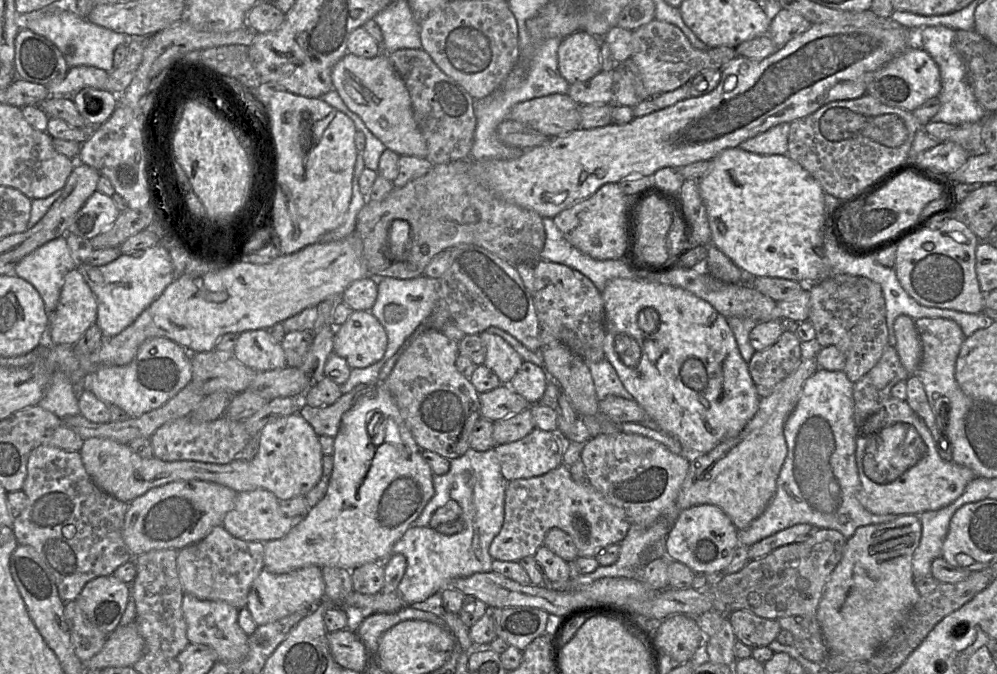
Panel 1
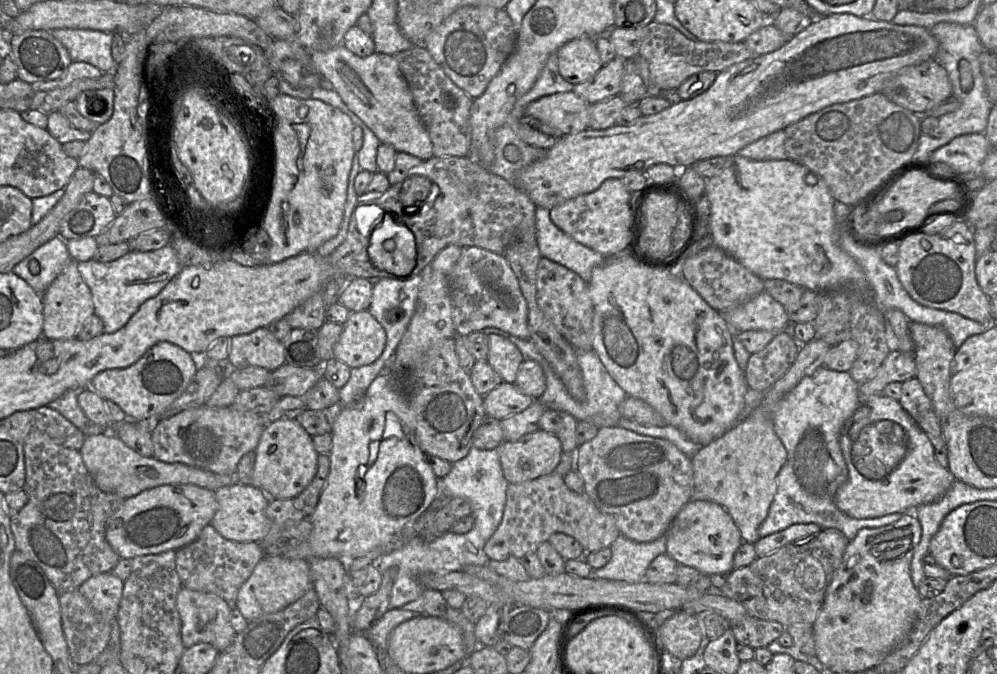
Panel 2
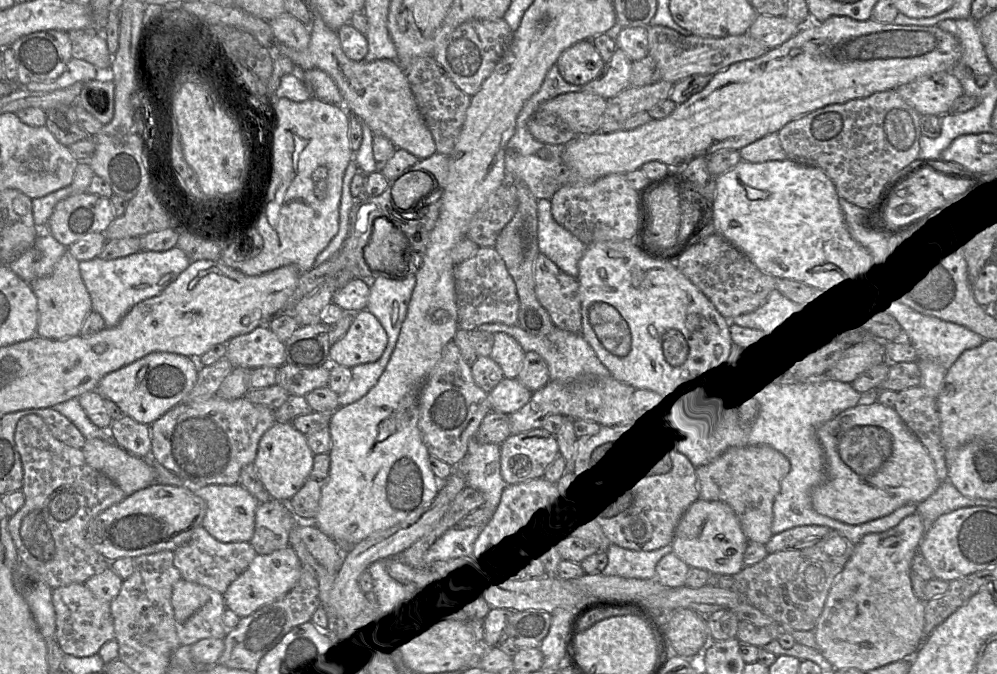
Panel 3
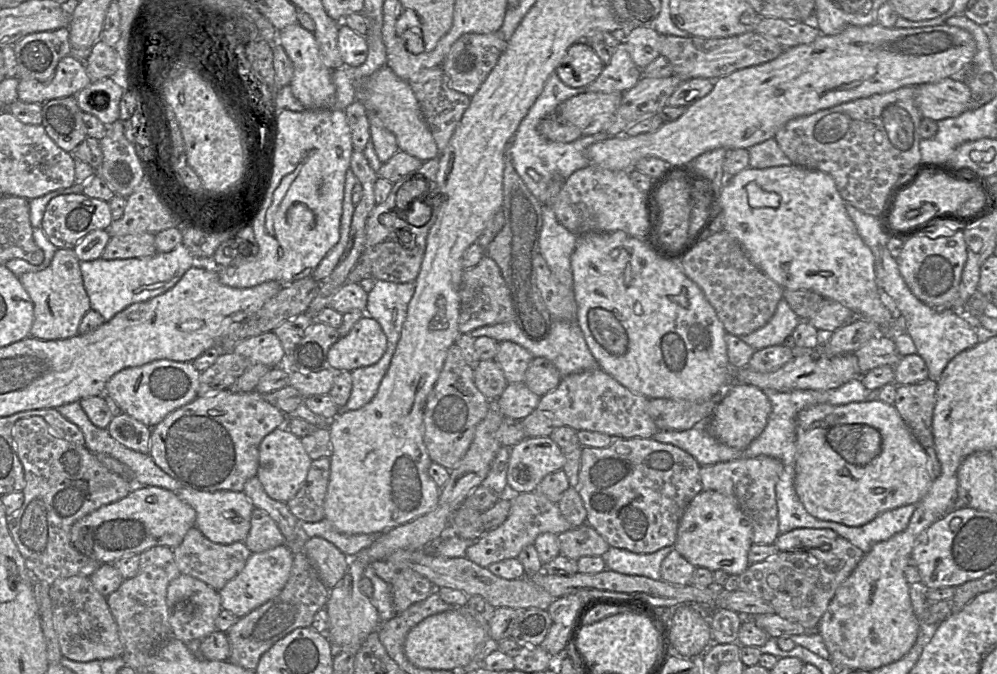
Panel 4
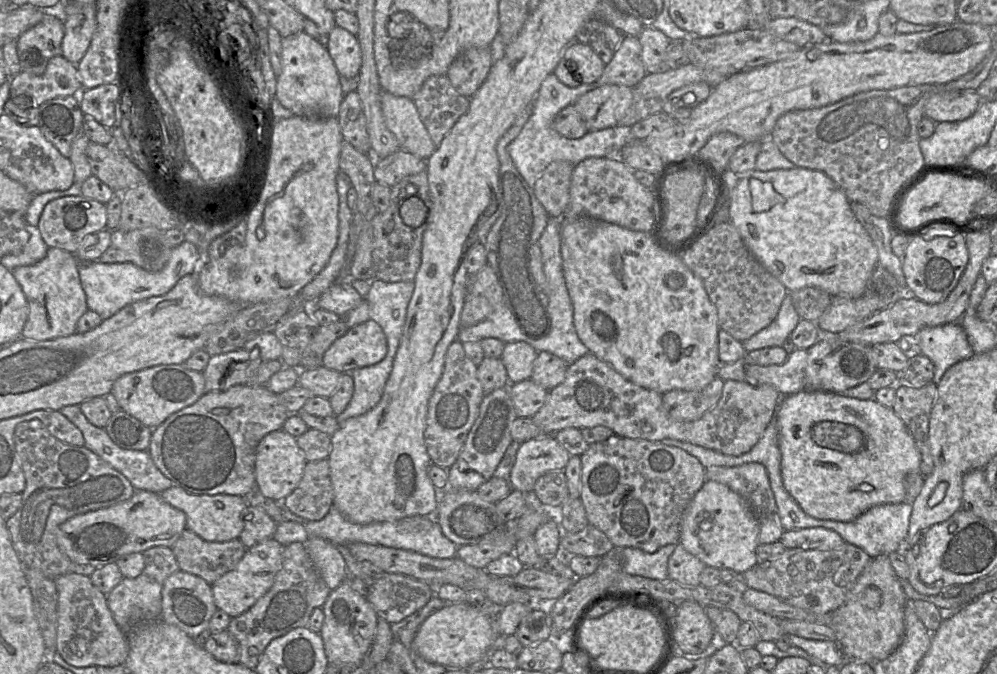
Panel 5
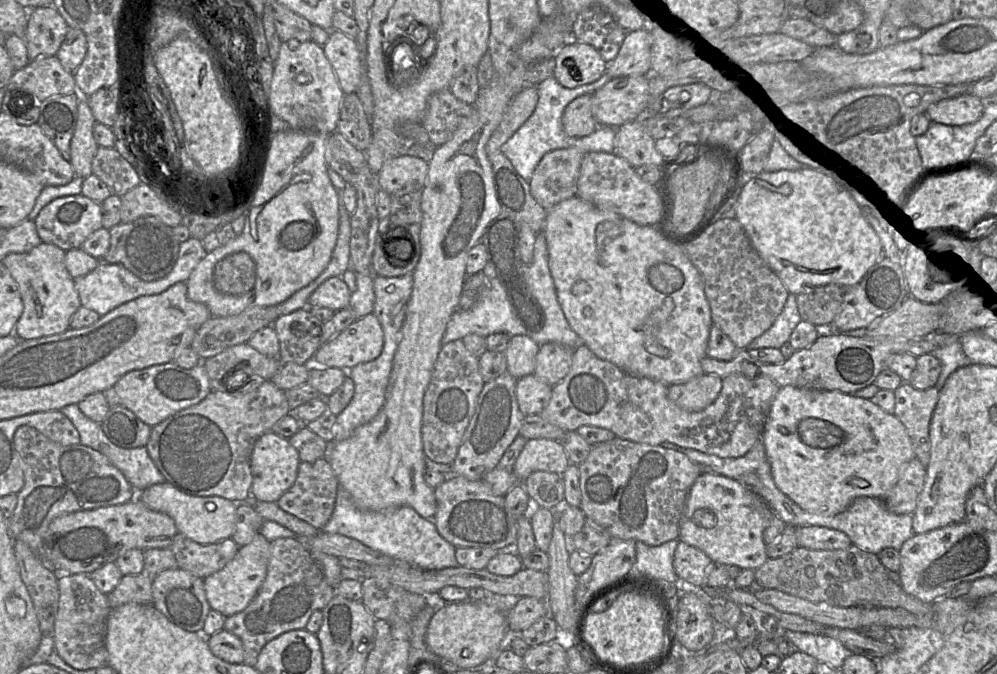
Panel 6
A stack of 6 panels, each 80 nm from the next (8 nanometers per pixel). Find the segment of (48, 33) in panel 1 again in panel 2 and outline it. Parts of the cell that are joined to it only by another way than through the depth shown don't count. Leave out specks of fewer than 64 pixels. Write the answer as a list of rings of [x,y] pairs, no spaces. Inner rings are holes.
[[[71,28],[46,31],[66,47],[72,62],[86,62],[102,73],[114,73],[117,63],[111,55],[113,33]]]

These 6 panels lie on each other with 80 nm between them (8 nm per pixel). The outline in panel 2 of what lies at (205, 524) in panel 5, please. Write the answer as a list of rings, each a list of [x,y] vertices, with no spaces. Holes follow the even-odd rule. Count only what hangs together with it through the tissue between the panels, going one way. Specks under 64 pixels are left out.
[[[237,483],[216,489],[217,510],[211,525],[225,539],[238,542],[259,542],[268,534],[270,522],[266,516],[270,497],[251,484]]]

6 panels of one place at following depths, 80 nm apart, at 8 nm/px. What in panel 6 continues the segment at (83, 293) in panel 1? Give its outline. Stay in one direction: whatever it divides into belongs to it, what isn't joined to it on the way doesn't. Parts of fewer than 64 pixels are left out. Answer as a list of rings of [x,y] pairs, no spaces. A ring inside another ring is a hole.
[[[41,242],[27,253],[10,253],[1,261],[18,285],[23,312],[14,335],[21,341],[60,334],[69,329],[73,314],[81,307],[75,281],[65,266],[65,251]]]

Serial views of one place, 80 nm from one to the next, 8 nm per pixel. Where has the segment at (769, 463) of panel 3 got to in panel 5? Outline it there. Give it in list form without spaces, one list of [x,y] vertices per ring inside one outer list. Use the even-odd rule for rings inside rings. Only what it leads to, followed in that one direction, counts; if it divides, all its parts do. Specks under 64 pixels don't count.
[[[748,463],[736,467],[710,467],[706,469],[705,479],[716,481],[727,486],[746,500],[759,524],[758,542],[760,545],[774,543],[780,540],[784,529],[781,525],[766,468],[762,464]]]

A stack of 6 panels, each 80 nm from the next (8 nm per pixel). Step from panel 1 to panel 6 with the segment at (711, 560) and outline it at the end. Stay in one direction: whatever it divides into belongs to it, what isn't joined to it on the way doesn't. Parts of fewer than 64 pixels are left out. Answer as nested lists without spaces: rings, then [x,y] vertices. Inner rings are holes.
[[[701,473],[687,496],[679,539],[704,552],[713,563],[756,570],[768,559],[763,533],[773,514],[761,496],[737,480],[716,473]]]

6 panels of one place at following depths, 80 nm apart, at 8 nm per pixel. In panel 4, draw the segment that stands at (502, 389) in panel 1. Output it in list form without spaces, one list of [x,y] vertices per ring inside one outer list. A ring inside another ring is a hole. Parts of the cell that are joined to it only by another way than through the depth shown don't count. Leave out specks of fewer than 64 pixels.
[[[522,382],[508,383],[503,393],[496,400],[505,417],[523,420],[536,409],[540,398]]]

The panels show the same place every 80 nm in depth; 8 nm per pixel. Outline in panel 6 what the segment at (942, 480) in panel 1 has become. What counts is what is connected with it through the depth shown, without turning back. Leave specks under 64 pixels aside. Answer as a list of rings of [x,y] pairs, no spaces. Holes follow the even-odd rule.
[[[793,386],[779,388],[761,441],[778,489],[801,509],[823,516],[834,516],[845,511],[859,497],[885,500],[896,485],[903,465],[915,458],[905,430],[892,414],[884,412],[870,399],[839,391]]]

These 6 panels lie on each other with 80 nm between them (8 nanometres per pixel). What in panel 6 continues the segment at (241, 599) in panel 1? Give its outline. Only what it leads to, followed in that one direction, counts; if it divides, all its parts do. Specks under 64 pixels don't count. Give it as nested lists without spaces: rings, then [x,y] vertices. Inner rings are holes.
[[[181,533],[174,536],[170,546],[178,568],[202,579],[221,570],[239,548],[231,538],[213,544],[199,544]]]

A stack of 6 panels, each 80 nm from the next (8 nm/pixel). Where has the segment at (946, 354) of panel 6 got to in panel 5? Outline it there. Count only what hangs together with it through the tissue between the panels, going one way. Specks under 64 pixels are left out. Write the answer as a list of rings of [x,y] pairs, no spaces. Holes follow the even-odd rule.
[[[960,321],[924,328],[915,335],[912,344],[915,351],[933,362],[932,382],[936,385],[949,367],[974,355]]]

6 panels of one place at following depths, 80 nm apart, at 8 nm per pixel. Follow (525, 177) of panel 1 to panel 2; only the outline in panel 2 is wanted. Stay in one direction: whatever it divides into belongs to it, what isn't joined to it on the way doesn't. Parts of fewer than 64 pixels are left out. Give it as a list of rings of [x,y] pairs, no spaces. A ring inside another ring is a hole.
[[[837,13],[828,16],[817,17],[807,28],[790,38],[779,49],[760,55],[756,58],[746,59],[730,66],[729,68],[718,72],[714,83],[702,94],[689,99],[679,100],[672,103],[667,109],[649,116],[641,116],[630,126],[614,125],[604,130],[586,129],[576,134],[563,136],[558,142],[546,151],[546,154],[539,160],[524,167],[517,176],[516,185],[525,192],[530,200],[537,206],[551,210],[554,206],[561,204],[569,199],[575,198],[582,194],[595,191],[600,185],[609,178],[624,177],[628,172],[643,172],[655,164],[668,164],[681,170],[694,165],[695,163],[717,156],[733,156],[743,147],[759,140],[762,137],[770,135],[778,130],[783,130],[791,124],[794,124],[810,114],[820,111],[821,109],[838,103],[845,103],[851,100],[863,98],[882,90],[883,84],[902,68],[912,65],[918,65],[930,59],[935,59],[938,52],[938,41],[931,34],[930,30],[917,25],[896,25],[892,21],[880,21],[870,16],[858,17],[849,13]]]

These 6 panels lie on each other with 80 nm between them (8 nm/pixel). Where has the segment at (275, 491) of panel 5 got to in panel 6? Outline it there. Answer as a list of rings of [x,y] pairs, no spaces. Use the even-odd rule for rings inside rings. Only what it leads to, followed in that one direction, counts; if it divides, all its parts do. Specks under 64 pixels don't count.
[[[272,431],[263,434],[256,440],[250,457],[251,498],[260,502],[277,502],[295,482],[300,462],[298,451],[289,439]]]

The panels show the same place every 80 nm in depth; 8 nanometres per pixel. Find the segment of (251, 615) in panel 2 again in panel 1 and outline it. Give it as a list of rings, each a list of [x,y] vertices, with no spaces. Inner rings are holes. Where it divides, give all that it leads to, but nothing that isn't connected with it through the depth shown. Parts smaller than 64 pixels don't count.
[[[308,566],[285,574],[274,574],[262,569],[254,580],[246,608],[258,625],[264,625],[302,609],[313,609],[325,599],[325,583],[320,567]]]

